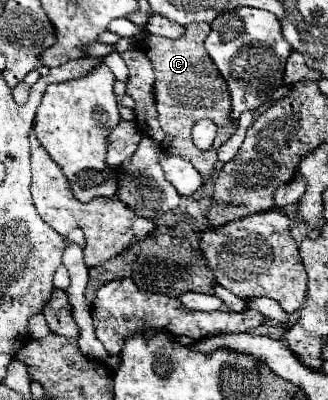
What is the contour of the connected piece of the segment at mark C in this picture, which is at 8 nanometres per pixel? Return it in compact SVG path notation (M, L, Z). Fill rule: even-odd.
M192 23L186 25L186 35L180 39L166 39L150 33L144 35L146 55L150 57L156 71L154 97L158 103L158 121L166 133L160 147L164 153L190 161L204 177L212 175L212 165L218 161L216 149L226 143L238 129L238 121L230 121L230 91L226 89L226 81L204 49L204 39L208 33L208 23ZM204 117L218 125L218 137L210 151L198 151L190 141L192 125Z

